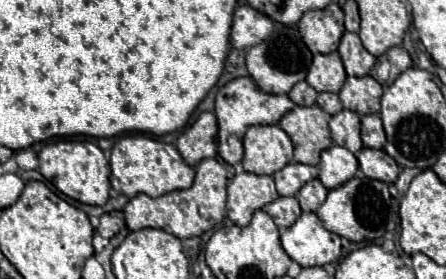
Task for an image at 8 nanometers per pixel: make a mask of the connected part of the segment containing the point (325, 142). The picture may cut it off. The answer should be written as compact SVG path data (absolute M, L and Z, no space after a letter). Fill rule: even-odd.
M294 106L282 116L280 126L294 144L294 162L316 166L320 152L332 146L328 130L330 114L320 106Z

